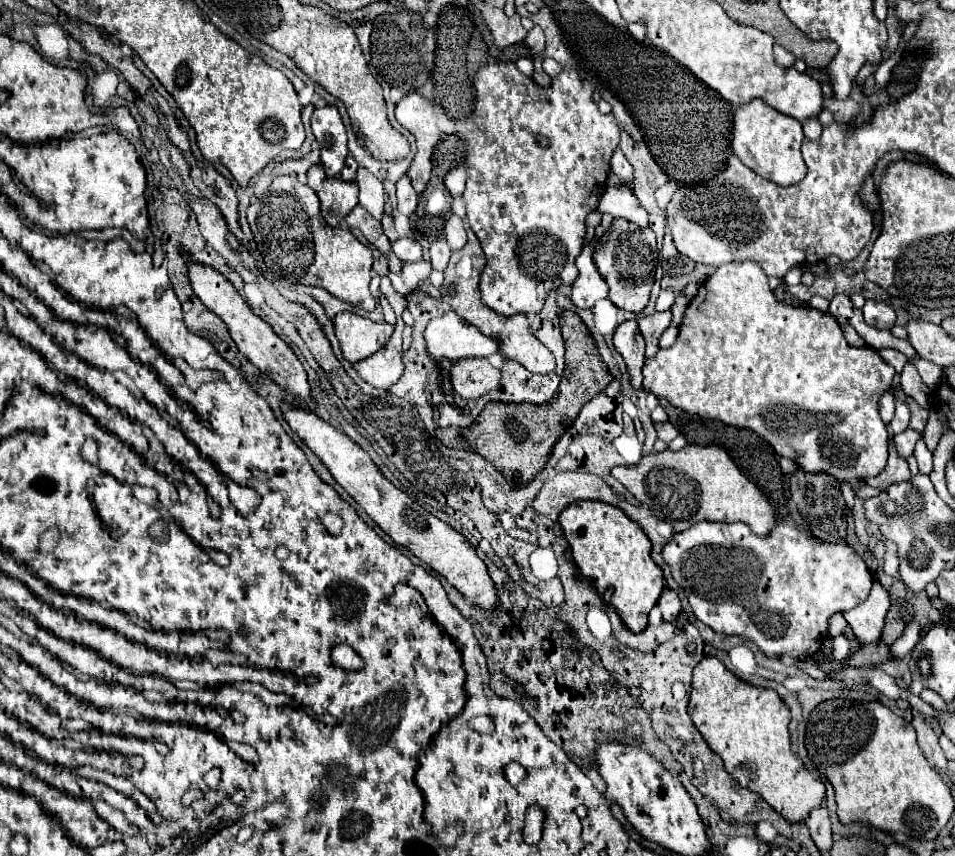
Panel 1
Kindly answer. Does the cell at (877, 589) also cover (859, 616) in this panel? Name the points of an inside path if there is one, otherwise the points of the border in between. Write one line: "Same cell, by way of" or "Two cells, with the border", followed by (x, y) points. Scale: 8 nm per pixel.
Same cell, by way of (873, 604)

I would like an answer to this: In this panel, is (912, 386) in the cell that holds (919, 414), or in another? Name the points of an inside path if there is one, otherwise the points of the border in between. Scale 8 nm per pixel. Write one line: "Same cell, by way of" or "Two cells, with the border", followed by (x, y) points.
Two cells, with the border (899, 386), (920, 407), (929, 408)

